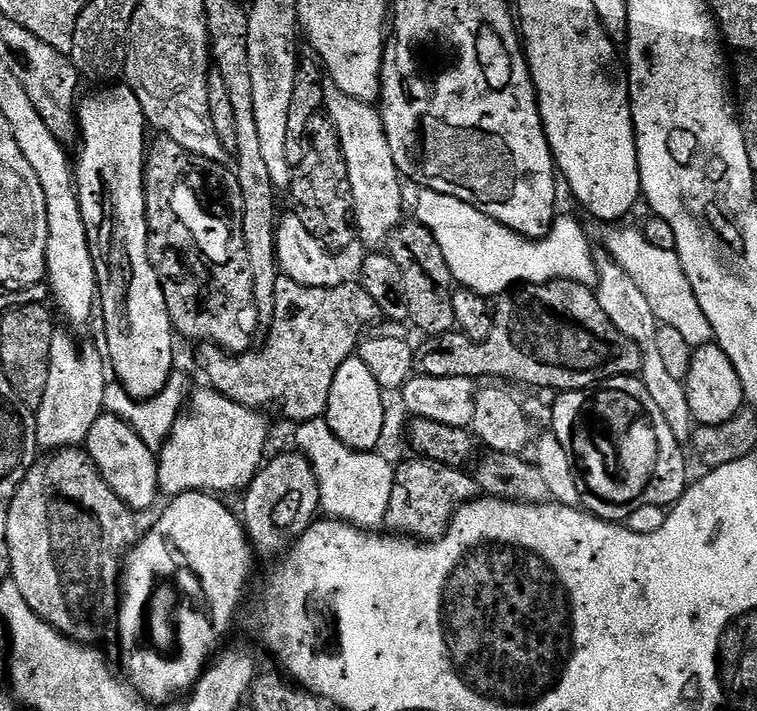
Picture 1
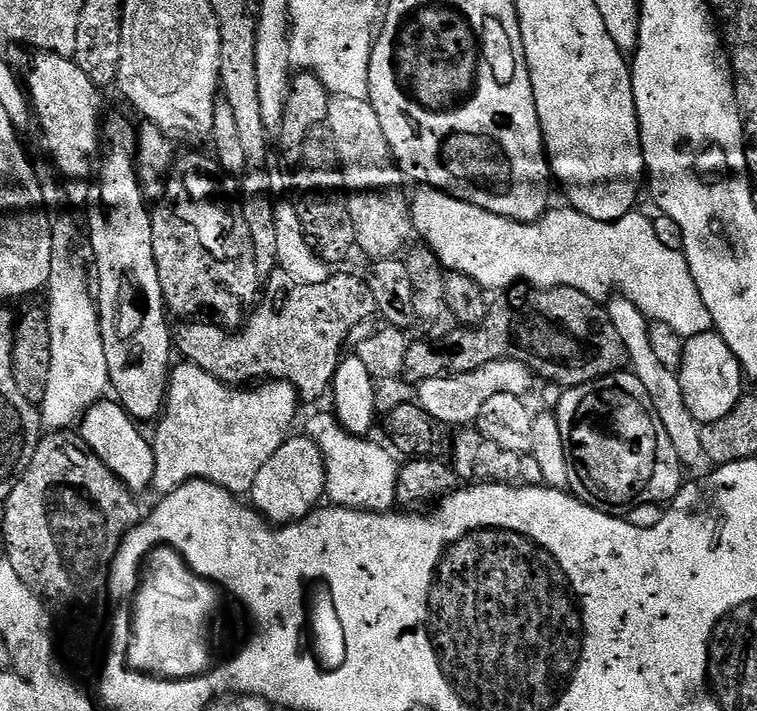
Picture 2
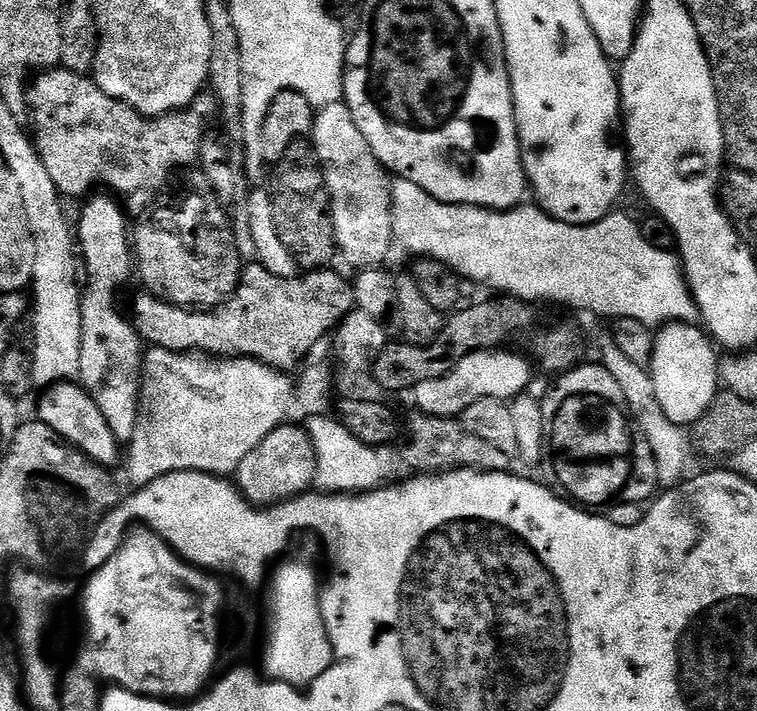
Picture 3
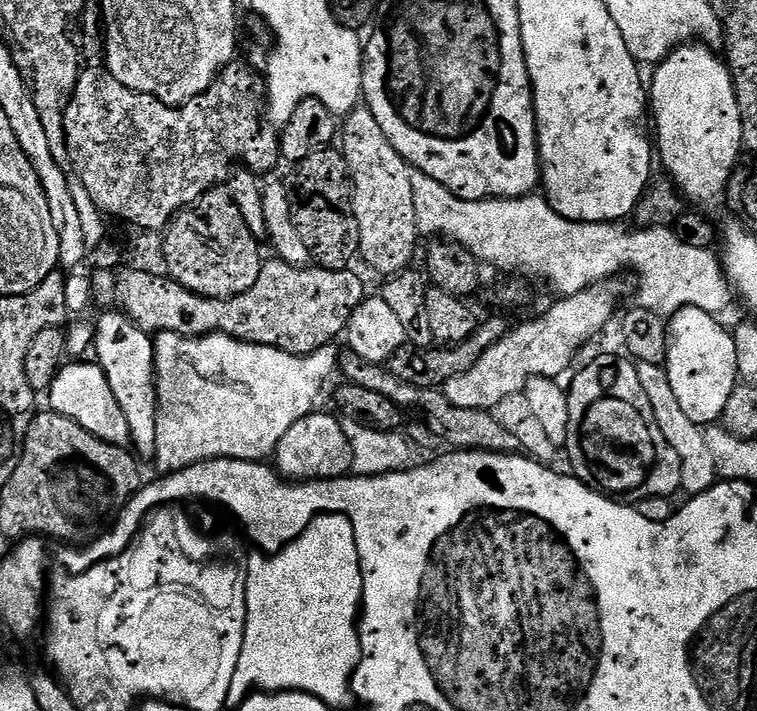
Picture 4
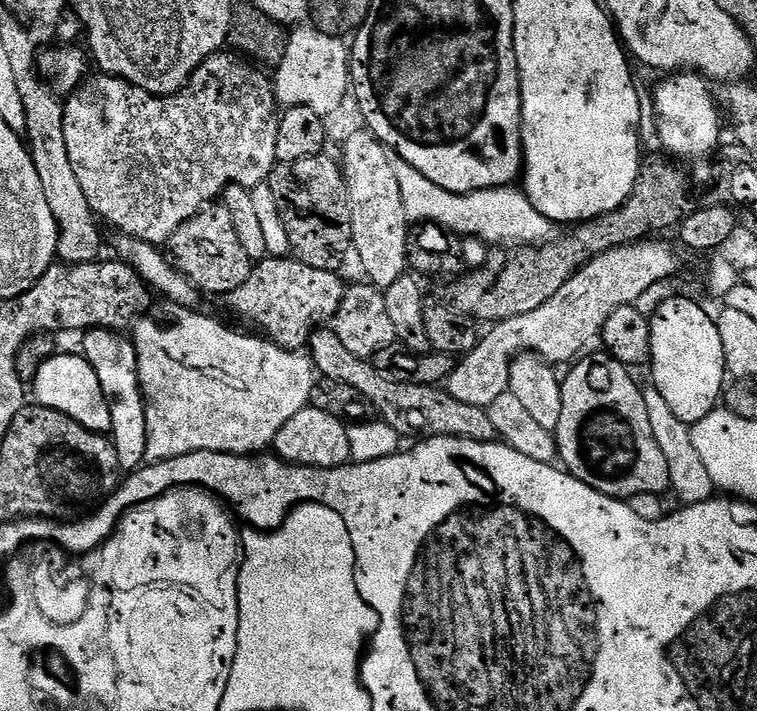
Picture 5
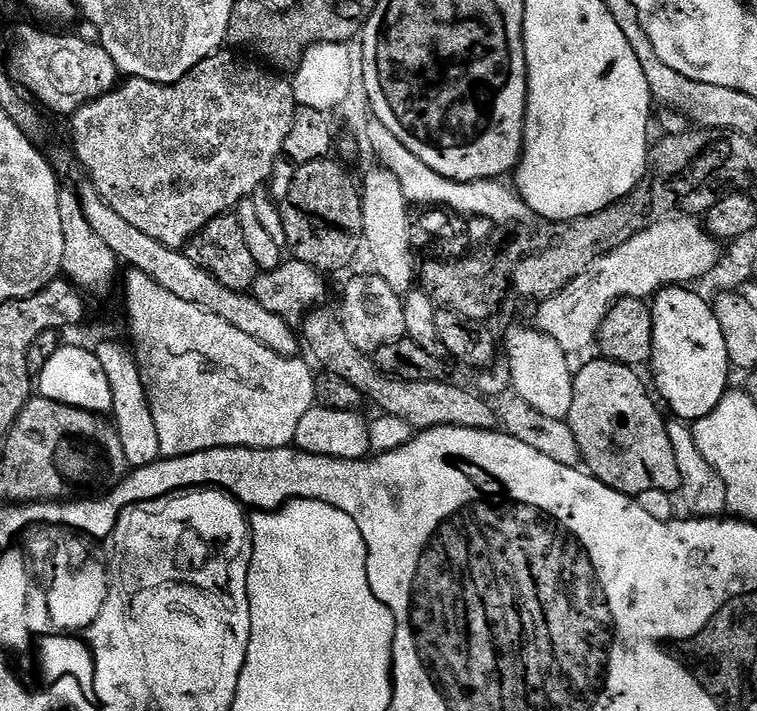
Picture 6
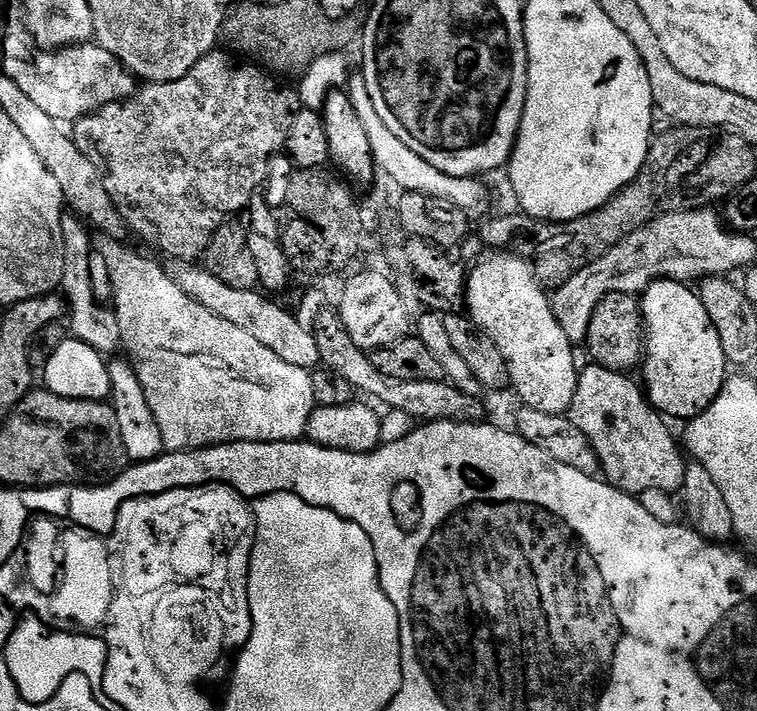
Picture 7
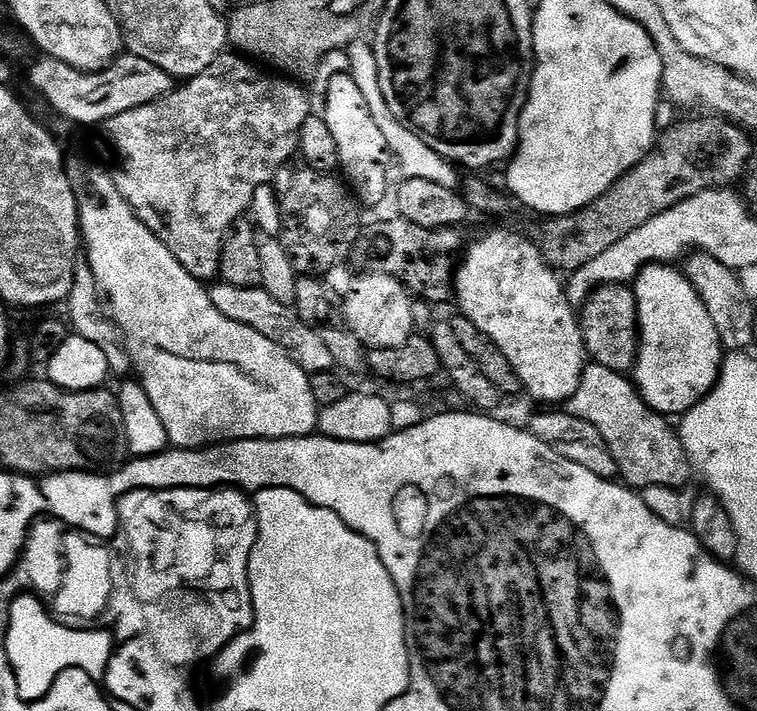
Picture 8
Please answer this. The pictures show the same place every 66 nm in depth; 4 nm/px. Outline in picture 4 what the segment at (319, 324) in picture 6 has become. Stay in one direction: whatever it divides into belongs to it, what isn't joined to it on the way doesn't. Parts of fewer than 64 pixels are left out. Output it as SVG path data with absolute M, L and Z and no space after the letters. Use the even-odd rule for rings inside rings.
M351 354L345 355L338 364L339 371L344 371L343 379L350 384L357 384L371 392L382 394L390 398L390 402L396 404L397 409L409 408L412 412L417 412L424 419L424 424L428 427L428 432L432 436L437 436L440 440L448 442L447 447L452 450L475 450L477 452L502 452L505 454L516 454L521 451L518 438L502 426L492 416L491 411L482 408L463 408L454 406L450 398L443 391L435 388L419 388L410 386L398 378L394 378L387 367L378 364L368 364L362 357Z

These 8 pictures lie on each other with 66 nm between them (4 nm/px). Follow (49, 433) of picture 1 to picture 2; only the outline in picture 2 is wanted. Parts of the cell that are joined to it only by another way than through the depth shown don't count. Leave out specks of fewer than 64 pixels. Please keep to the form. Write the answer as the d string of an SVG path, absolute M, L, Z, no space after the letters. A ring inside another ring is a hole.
M64 212L61 216L53 215L52 221L52 273L48 279L48 286L46 289L46 295L48 295L48 304L46 303L47 321L50 323L50 373L49 381L46 382L46 392L43 394L43 402L40 405L41 409L41 423L45 429L49 431L63 431L71 429L90 409L93 405L100 402L105 397L105 394L109 391L111 384L109 382L109 370L107 369L107 359L105 354L105 343L102 342L101 336L101 324L100 314L97 308L95 299L92 298L88 292L88 276L90 280L90 272L84 269L84 260L76 253L76 248L72 245L72 240L76 240L79 236L82 236L82 228L76 225L76 220L70 213Z

